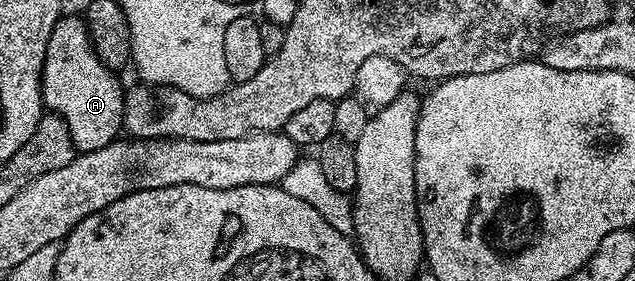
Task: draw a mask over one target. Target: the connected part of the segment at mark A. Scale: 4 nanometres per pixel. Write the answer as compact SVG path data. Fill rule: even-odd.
M64 16L56 22L52 38L48 38L48 50L44 54L42 67L42 102L53 115L60 116L72 136L72 142L79 153L100 150L113 144L123 131L122 111L124 110L124 88L118 85L119 77L111 68L104 66L96 54L82 16Z

